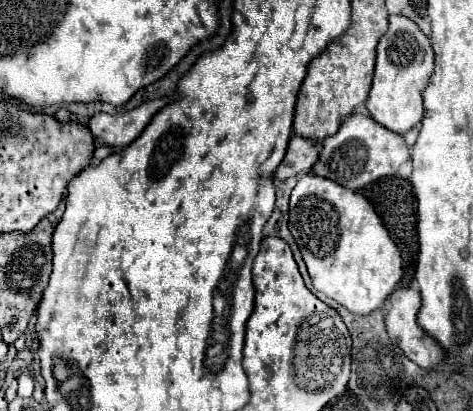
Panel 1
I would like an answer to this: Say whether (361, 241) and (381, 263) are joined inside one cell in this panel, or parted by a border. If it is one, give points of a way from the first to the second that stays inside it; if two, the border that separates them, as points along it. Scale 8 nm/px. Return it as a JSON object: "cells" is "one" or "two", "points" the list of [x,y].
{"cells":"one","points":[[370,253]]}

